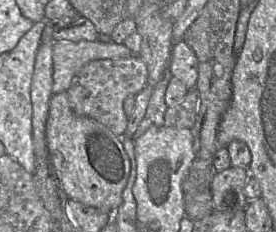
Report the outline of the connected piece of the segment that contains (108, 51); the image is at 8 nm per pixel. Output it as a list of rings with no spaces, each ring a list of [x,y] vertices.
[[[55,41],[53,45],[53,94],[65,92],[73,77],[87,63],[101,59],[130,58],[134,54],[125,44],[100,41]]]

